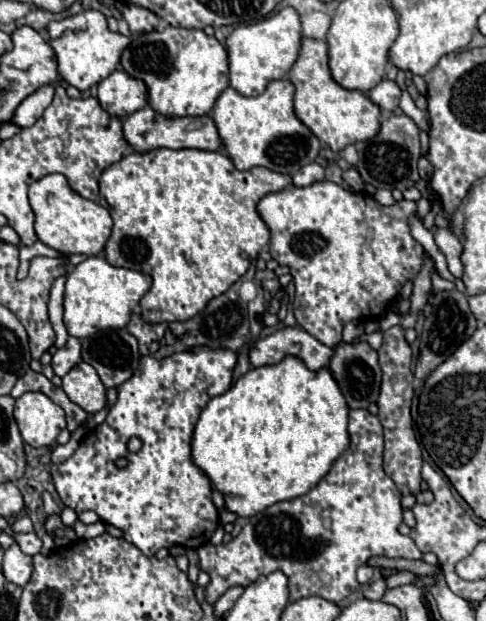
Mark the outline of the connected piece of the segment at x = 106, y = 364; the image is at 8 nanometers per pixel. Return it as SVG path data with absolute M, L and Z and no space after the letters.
M104 329L82 343L82 361L92 365L106 389L128 381L140 361L138 341L126 329Z

